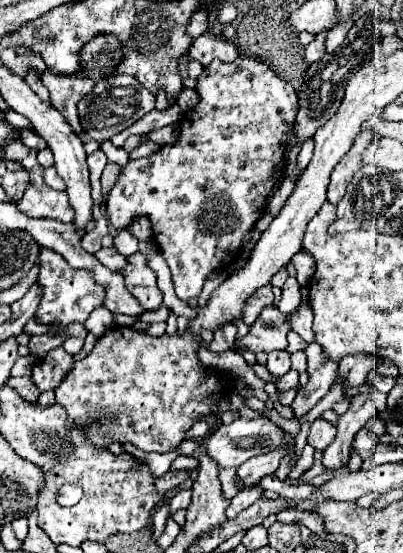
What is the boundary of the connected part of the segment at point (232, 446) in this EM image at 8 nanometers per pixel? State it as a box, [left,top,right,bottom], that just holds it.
[174,417,288,469]

